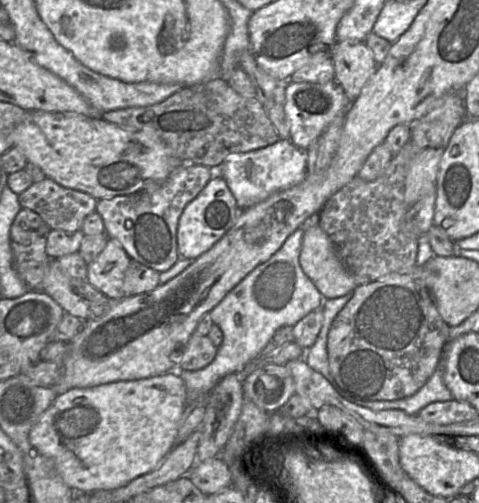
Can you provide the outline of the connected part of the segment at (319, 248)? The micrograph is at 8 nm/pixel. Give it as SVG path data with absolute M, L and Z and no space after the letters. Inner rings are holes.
M317 221L305 226L300 266L324 299L332 299L353 292L357 287L337 255L335 247Z

